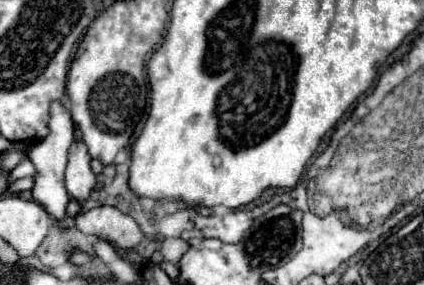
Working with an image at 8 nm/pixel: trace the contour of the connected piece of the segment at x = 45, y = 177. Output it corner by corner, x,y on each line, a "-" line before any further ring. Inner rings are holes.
53,101
51,105
51,121
49,121
49,135
37,143
33,143
27,151
27,157
33,161
37,173
35,173
35,185
31,189
31,197
33,201
37,201
39,205
45,207
45,211
61,221
65,219
65,207
69,203
69,193
65,189
65,183
63,183
63,171
65,171
65,165
67,165
67,151
73,143
73,119
71,119
71,113
69,109
65,109
61,105
61,101

